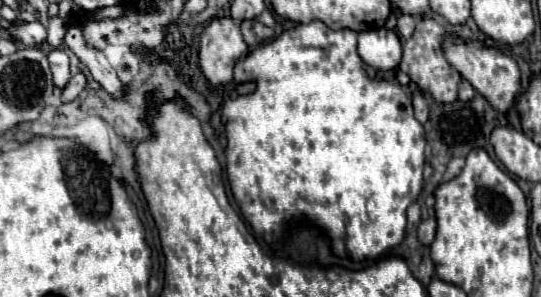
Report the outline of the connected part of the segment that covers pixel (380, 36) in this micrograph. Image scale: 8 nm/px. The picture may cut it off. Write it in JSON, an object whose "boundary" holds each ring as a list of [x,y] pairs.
{"boundary":[[[385,28],[359,32],[359,56],[363,62],[377,70],[393,70],[401,62],[401,40],[395,32]]]}

